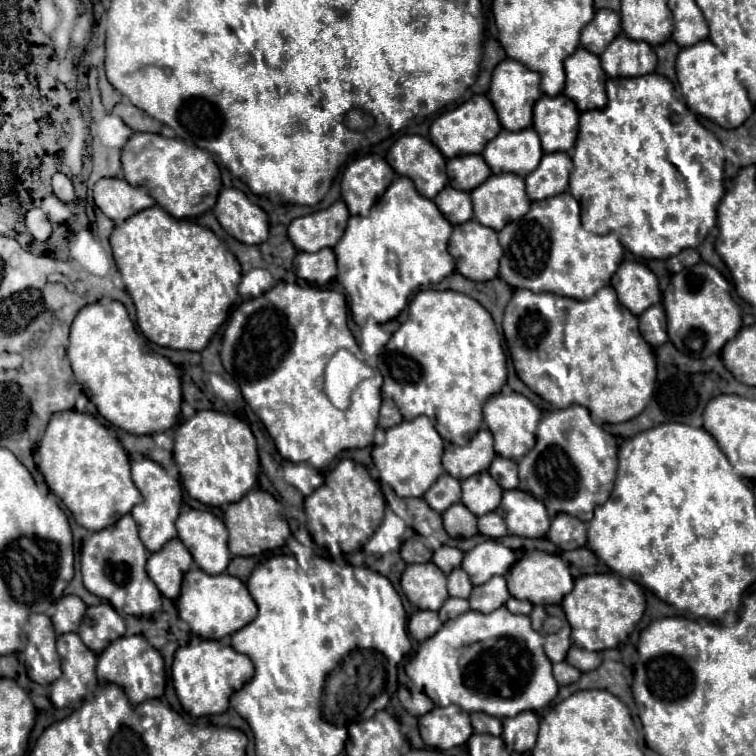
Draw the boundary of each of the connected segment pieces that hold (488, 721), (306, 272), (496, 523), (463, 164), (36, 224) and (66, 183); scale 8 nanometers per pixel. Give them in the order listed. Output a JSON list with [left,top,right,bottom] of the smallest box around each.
[[470,712,502,736],[294,248,336,286],[478,512,508,540],[446,154,490,192],[26,208,52,242],[52,174,74,202]]

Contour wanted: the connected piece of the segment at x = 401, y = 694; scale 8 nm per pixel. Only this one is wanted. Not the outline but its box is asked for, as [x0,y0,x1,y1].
[398,686,434,716]

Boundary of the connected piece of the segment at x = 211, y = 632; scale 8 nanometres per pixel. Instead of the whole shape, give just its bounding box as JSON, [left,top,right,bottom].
[176,568,256,640]

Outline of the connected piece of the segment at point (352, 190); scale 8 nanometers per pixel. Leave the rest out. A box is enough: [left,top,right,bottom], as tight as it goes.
[340,154,396,216]

